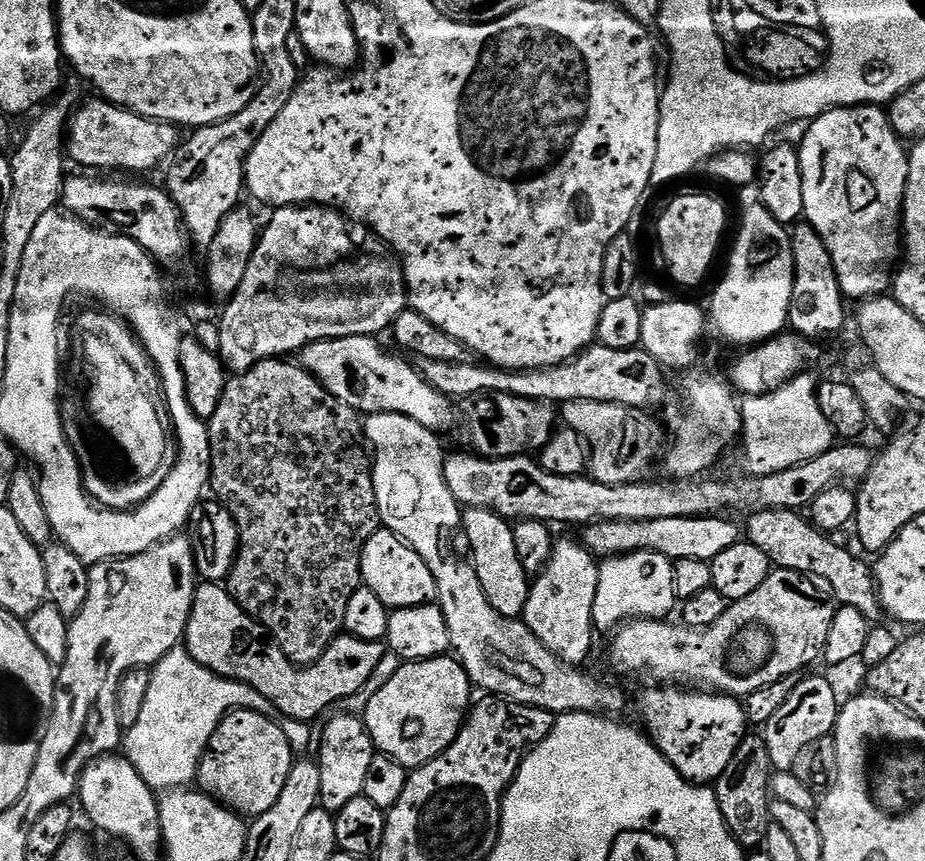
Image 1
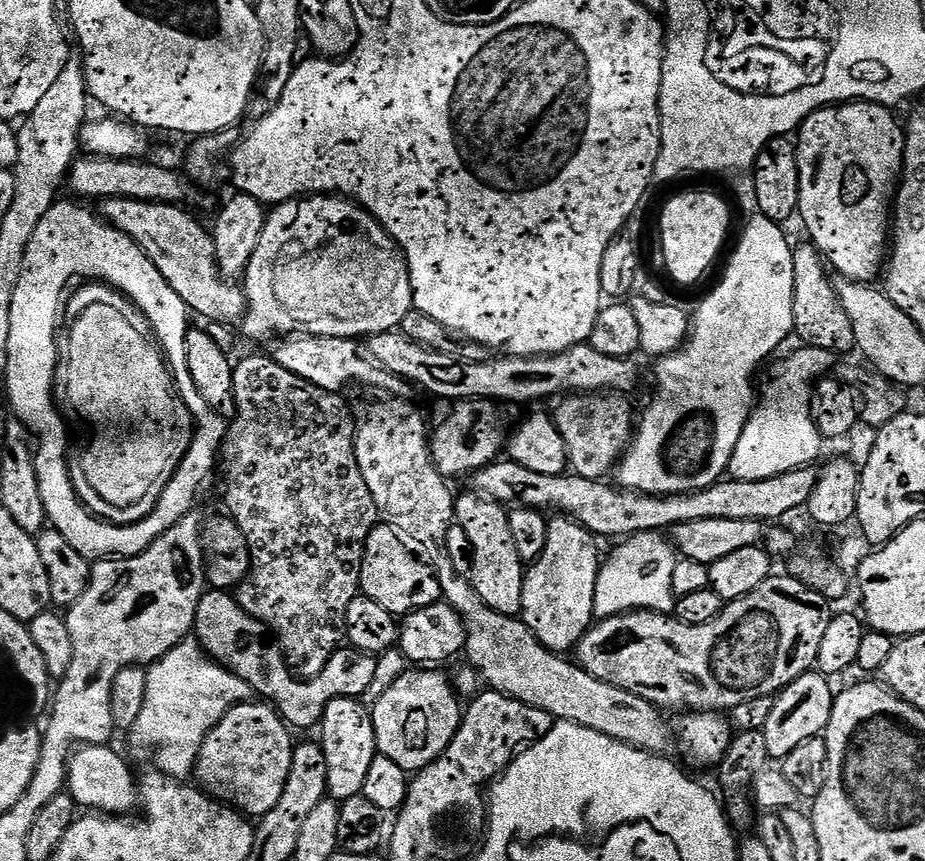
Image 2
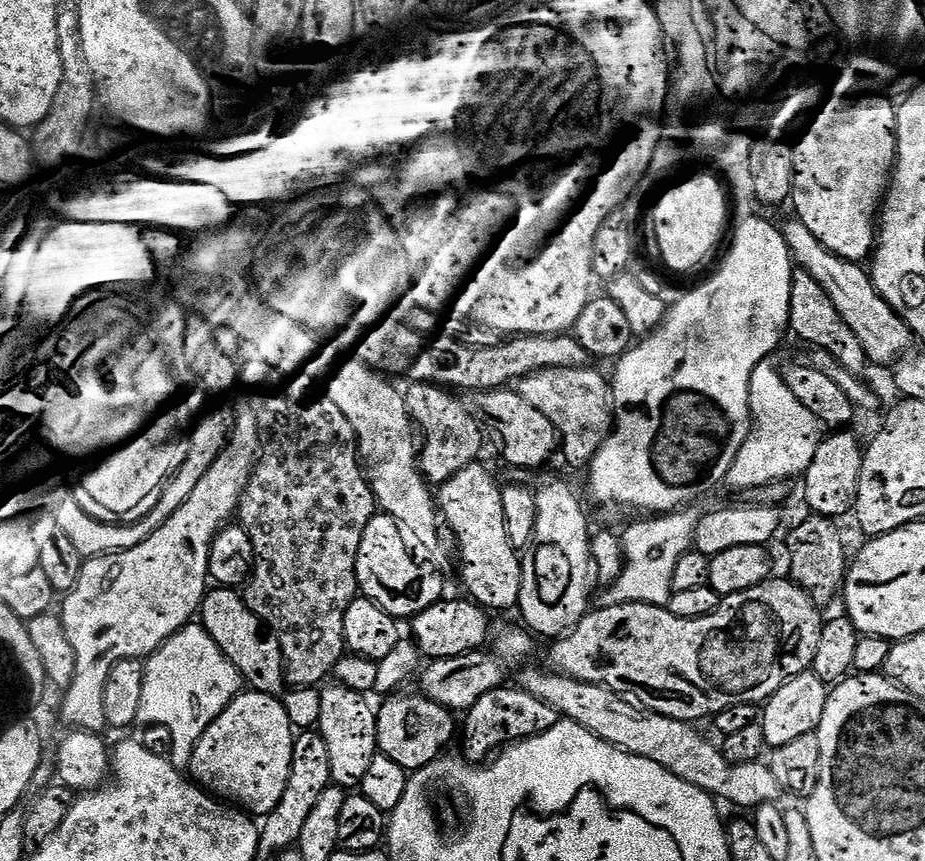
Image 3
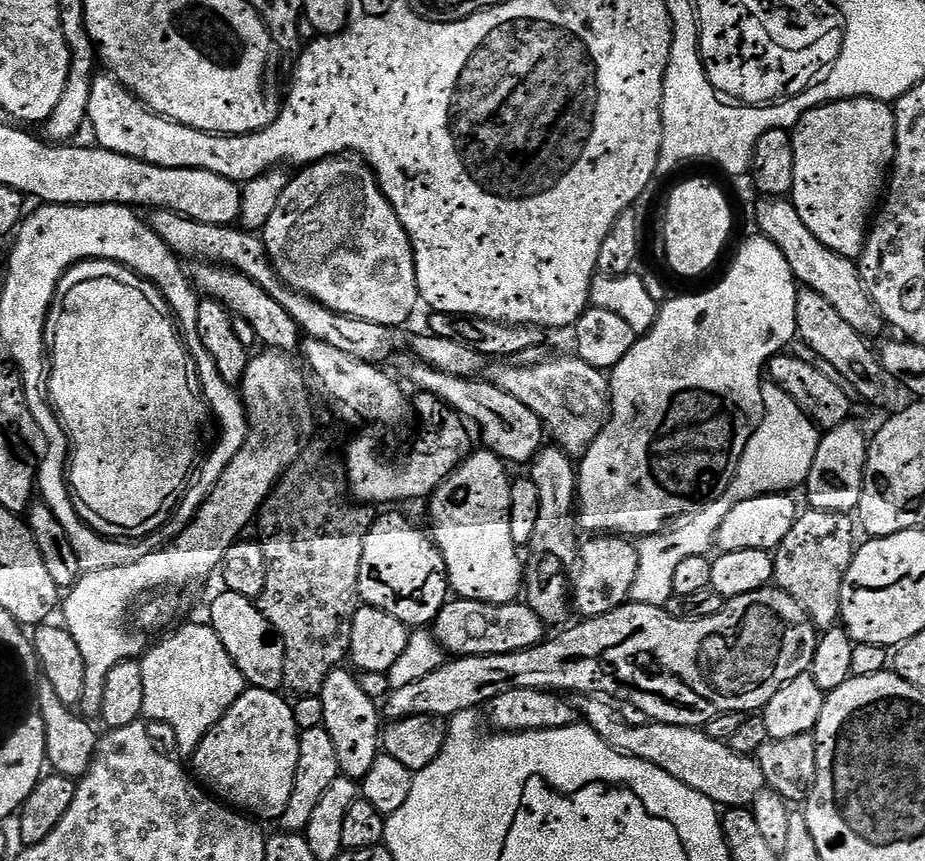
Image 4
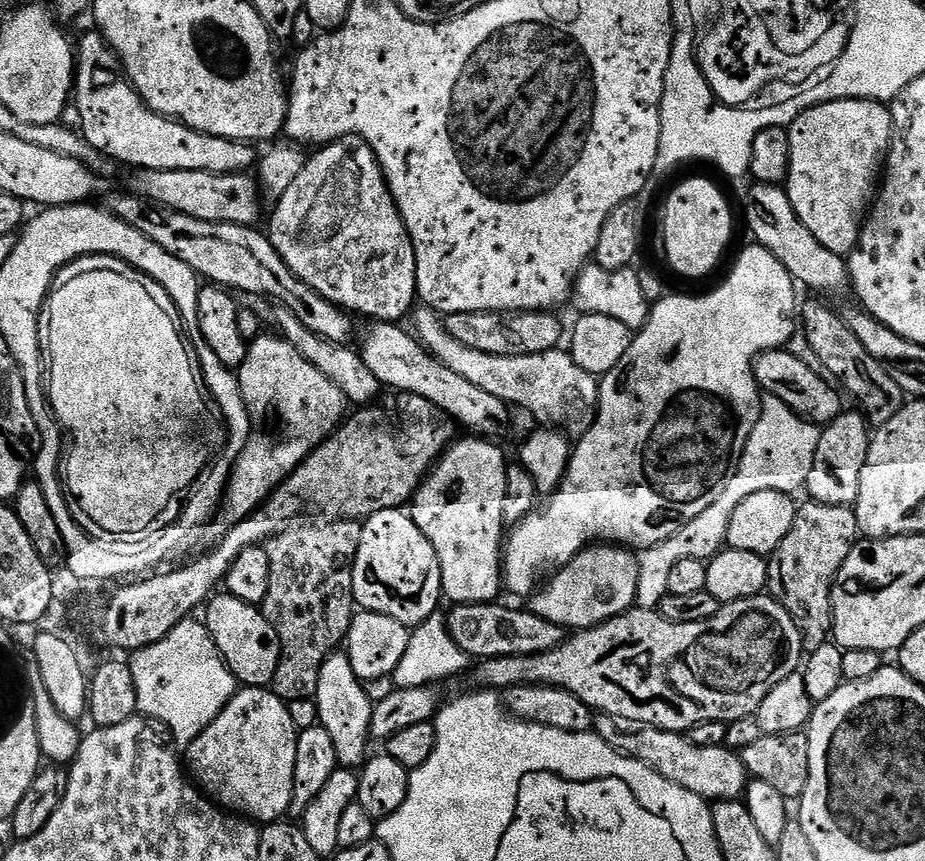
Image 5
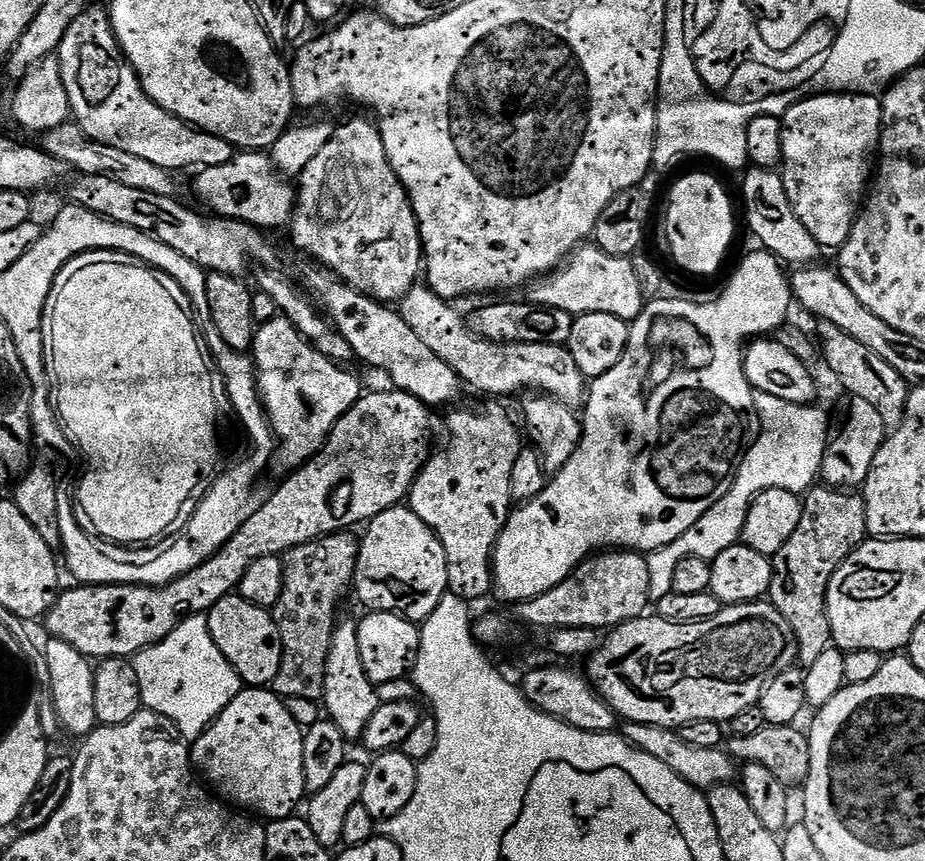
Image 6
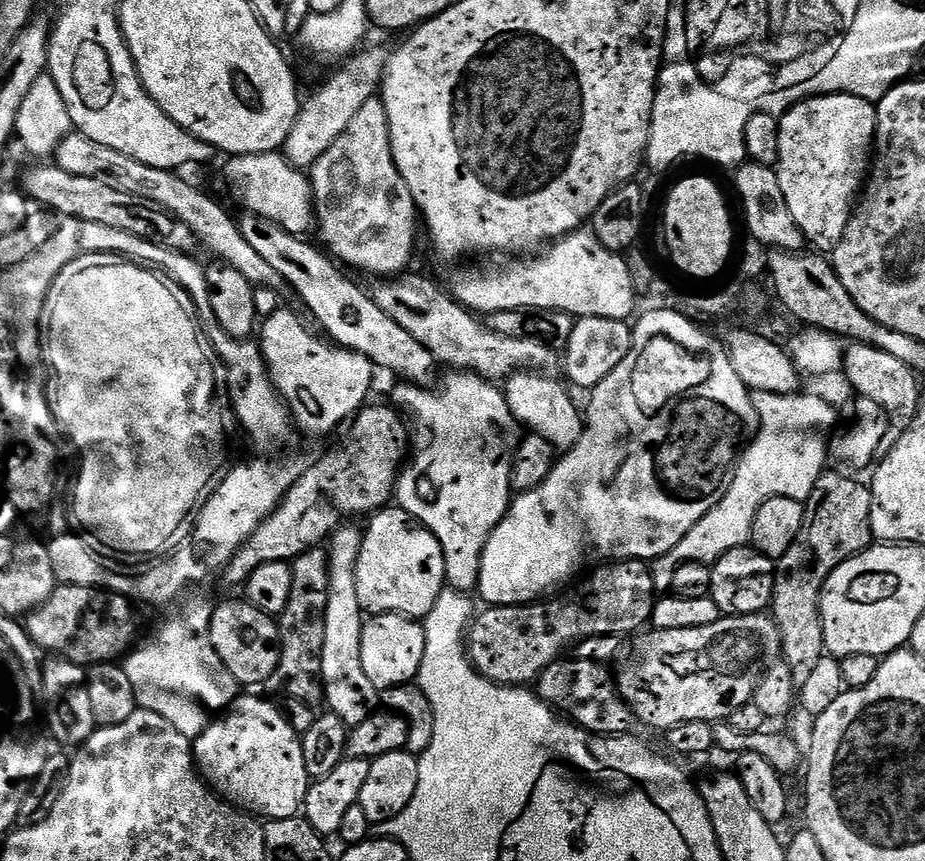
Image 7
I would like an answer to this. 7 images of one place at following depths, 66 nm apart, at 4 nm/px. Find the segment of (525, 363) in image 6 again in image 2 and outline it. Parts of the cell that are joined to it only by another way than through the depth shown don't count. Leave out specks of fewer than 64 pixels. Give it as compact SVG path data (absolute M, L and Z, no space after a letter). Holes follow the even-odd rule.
M564 394L551 401L550 415L566 446L571 471L582 478L603 481L619 465L634 435L634 412L620 394Z

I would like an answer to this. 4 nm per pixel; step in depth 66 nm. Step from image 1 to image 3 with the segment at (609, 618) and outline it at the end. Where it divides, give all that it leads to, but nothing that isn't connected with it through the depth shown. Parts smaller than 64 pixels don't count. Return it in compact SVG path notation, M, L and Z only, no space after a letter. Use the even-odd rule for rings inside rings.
M660 514L655 518L640 518L622 533L624 547L624 568L619 578L607 589L608 604L658 604L667 605L672 597L672 579L674 566L678 566L678 558L693 547L697 517L688 514Z

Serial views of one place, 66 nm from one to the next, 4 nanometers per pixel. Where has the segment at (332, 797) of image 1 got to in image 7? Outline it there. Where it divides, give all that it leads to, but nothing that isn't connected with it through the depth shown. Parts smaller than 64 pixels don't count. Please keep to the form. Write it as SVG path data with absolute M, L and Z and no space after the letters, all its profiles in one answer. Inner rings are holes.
M341 526L332 533L332 548L327 549L330 594L326 606L326 642L322 648L324 700L327 711L338 714L338 718L349 726L366 722L378 708L378 689L370 678L366 678L366 670L362 670L362 630L366 616L358 602L356 563L363 541L359 527Z

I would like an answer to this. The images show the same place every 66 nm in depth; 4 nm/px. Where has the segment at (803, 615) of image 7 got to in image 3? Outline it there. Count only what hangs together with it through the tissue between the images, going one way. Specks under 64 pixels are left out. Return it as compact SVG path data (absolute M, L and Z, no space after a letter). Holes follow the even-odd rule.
M815 514L809 515L809 517L809 520L802 521L788 536L788 560L792 563L790 579L799 588L804 589L811 600L821 606L827 606L835 596L837 599L841 595L844 578L850 567L850 552L848 556L848 548L844 545L844 536L840 533L840 528L836 525L839 523L835 519Z

